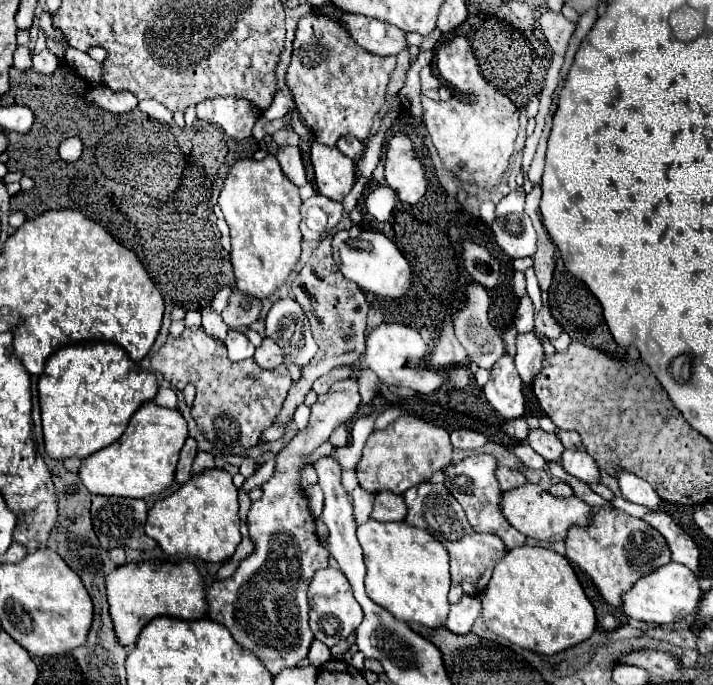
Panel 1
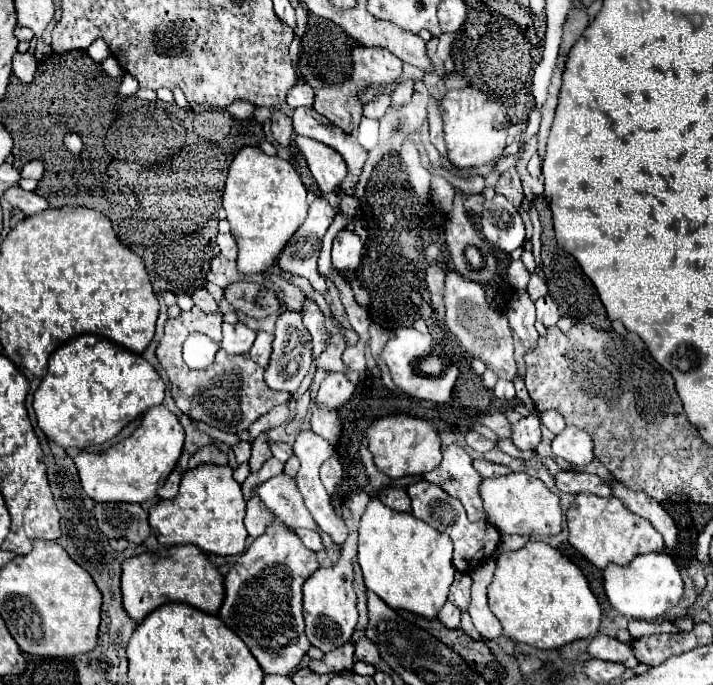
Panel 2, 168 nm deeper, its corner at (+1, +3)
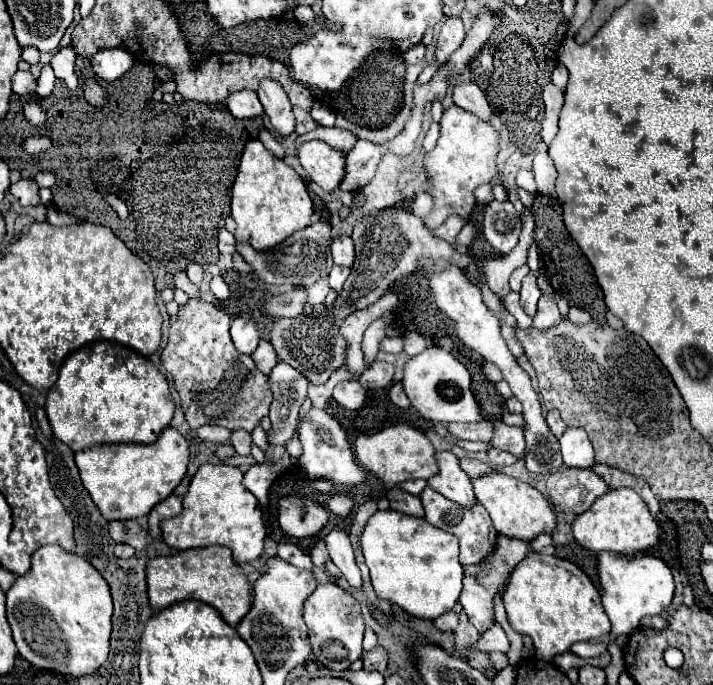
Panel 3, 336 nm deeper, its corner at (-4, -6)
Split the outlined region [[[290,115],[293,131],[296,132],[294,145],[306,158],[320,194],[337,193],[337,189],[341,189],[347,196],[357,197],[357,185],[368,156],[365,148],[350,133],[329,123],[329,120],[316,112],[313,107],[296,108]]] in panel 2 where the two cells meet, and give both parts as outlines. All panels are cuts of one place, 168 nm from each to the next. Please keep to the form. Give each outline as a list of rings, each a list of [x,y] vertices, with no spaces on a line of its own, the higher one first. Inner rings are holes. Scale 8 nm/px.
[[[313,107],[296,108],[290,115],[296,135],[323,142],[344,158],[347,164],[347,176],[340,183],[339,189],[347,196],[357,197],[357,185],[368,156],[365,148],[350,133],[329,123],[329,120],[316,112]]]
[[[296,135],[294,145],[306,158],[320,194],[337,193],[340,183],[347,176],[347,164],[344,158],[330,146],[307,136]]]

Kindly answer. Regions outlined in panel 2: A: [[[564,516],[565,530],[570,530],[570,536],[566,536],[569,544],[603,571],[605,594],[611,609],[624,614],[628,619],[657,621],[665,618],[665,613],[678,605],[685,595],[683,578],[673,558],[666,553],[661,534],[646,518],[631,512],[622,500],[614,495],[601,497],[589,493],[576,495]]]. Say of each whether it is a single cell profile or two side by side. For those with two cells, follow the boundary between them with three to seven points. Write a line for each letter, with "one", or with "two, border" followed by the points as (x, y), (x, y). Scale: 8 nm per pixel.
A: two, border (665, 551), (640, 553), (628, 565), (611, 563), (602, 570)

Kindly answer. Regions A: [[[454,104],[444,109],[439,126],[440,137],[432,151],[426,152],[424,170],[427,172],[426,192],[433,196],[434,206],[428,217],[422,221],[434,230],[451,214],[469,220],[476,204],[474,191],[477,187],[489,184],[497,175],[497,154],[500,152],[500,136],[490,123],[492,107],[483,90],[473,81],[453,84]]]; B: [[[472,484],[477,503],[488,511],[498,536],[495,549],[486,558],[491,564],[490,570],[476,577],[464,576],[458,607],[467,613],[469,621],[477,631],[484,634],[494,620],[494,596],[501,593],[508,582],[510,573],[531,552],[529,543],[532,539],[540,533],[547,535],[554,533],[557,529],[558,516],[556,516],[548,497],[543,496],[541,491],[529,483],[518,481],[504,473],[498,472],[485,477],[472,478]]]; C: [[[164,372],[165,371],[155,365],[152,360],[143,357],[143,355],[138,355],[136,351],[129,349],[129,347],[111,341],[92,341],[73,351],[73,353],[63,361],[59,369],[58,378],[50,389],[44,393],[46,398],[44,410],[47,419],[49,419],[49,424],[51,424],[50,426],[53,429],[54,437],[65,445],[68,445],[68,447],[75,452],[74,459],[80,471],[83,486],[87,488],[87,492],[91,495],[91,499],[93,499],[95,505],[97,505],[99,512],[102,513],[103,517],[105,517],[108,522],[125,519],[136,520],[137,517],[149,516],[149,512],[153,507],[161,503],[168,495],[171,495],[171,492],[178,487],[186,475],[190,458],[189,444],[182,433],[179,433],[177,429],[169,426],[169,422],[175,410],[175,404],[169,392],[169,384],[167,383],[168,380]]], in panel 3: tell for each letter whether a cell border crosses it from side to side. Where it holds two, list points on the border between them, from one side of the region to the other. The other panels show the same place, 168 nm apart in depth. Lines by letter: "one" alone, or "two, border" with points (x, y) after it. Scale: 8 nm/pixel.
A: two, border (453, 104), (473, 112), (489, 122)
B: two, border (498, 536), (502, 535), (529, 542)
C: two, border (168, 426), (148, 444), (137, 446), (133, 442), (109, 443), (75, 452)

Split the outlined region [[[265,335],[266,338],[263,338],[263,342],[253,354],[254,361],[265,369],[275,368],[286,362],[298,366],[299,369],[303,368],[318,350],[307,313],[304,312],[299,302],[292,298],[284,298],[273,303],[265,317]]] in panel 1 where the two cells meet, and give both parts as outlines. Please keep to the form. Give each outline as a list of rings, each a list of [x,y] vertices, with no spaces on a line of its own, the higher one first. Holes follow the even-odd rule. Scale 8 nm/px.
[[[292,298],[273,303],[265,317],[265,335],[279,345],[284,360],[299,369],[309,363],[318,350],[307,313]]]
[[[263,338],[263,342],[259,348],[256,348],[253,358],[260,367],[264,367],[265,369],[275,368],[278,365],[286,363],[282,349],[279,348],[279,345],[275,341],[268,338]]]

